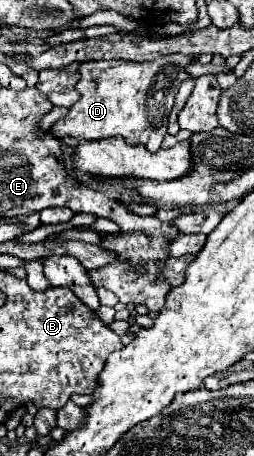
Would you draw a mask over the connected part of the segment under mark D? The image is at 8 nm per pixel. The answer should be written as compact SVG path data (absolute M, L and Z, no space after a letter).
M168 53L156 61L132 63L132 61L84 61L80 63L80 81L76 91L80 99L70 107L64 121L52 125L52 133L62 137L68 147L80 141L106 139L120 135L126 143L142 143L148 151L158 151L164 135L174 97L182 81L190 79L186 67L194 61L194 55Z

